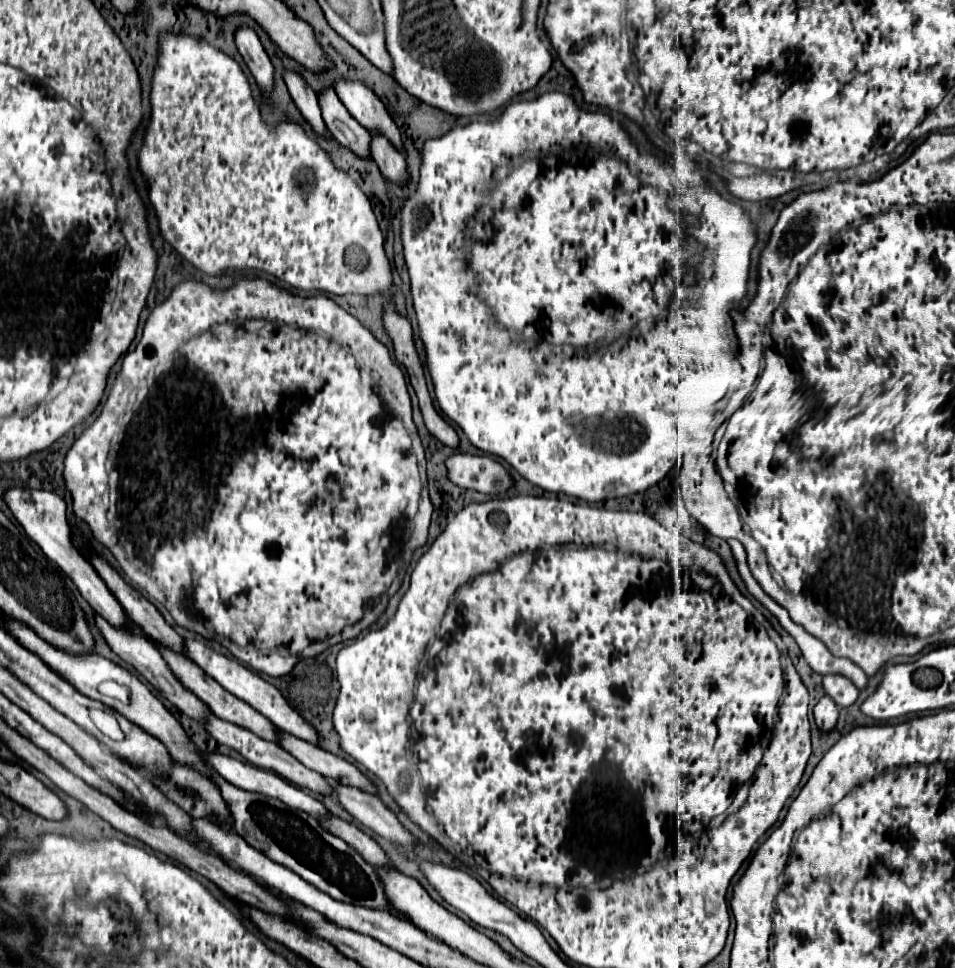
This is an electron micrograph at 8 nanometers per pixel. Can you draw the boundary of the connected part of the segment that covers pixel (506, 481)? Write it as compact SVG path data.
M454 454L446 460L448 476L454 484L482 494L502 494L514 486L510 472L488 456Z

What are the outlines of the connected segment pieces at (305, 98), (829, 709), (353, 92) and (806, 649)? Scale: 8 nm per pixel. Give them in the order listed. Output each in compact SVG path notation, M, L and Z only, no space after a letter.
M286 70L284 80L286 80L288 92L290 92L296 108L298 108L300 114L304 116L304 120L312 126L312 130L314 130L318 136L330 140L332 136L330 136L330 132L328 132L322 116L320 116L320 106L318 106L318 98L316 98L314 90L312 90L312 88L304 82L304 78L302 78L300 74L296 74L296 72Z
M822 698L816 706L814 706L814 722L822 732L830 732L834 730L836 722L838 722L838 706L830 700L830 698Z
M340 80L336 84L336 94L342 100L342 104L348 108L352 118L356 118L358 124L362 124L368 132L376 130L376 134L382 134L388 138L388 142L400 152L406 154L406 148L400 138L400 130L390 118L390 114L384 110L384 104L372 90L368 90L362 82L348 82Z
M728 540L728 544L730 544L730 548L732 548L732 554L734 554L734 560L736 560L736 566L738 566L738 572L740 572L740 576L742 576L742 580L744 580L744 584L746 584L746 588L748 588L748 592L766 608L766 610L770 610L776 618L778 618L778 622L782 624L782 628L796 640L796 644L800 646L800 650L802 650L802 656L806 658L806 662L808 662L808 666L816 672L816 674L820 674L820 676L826 676L826 674L840 674L840 676L846 676L858 690L864 690L866 688L866 684L868 684L868 676L864 674L864 670L862 668L858 668L854 662L850 662L850 660L846 660L846 658L836 658L836 656L832 656L830 654L830 650L824 646L824 642L820 642L818 638L814 638L812 634L808 634L800 624L796 624L796 622L792 622L792 618L790 618L790 614L782 608L782 606L778 606L762 588L760 588L760 584L754 580L754 576L750 574L750 568L748 568L748 564L746 564L746 552L744 552L744 546L738 542L738 540Z

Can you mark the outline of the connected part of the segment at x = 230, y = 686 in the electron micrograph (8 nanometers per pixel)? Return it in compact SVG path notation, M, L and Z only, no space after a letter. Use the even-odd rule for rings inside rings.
M186 640L188 646L188 654L192 654L192 662L196 662L208 676L212 676L224 690L232 692L236 698L248 702L254 710L258 710L260 714L264 714L270 722L276 722L276 726L300 740L318 744L320 742L320 734L316 734L316 728L312 728L312 724L308 724L288 702L286 698L280 694L280 690L272 684L268 684L266 680L262 680L258 674L250 672L248 668L244 668L242 664L238 664L236 660L230 660L222 654L216 654L214 650L210 650L206 644L198 642L198 640Z

